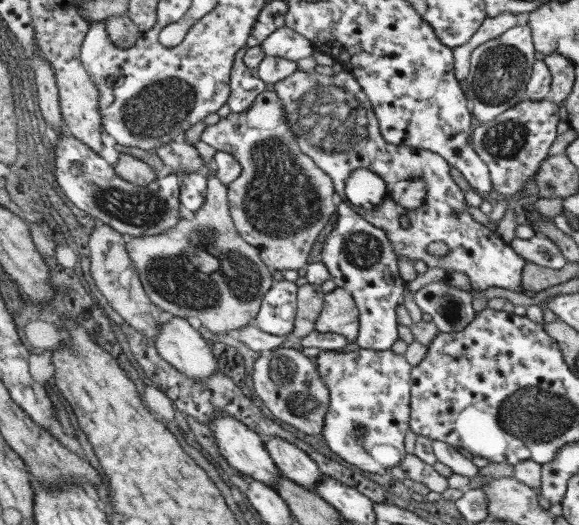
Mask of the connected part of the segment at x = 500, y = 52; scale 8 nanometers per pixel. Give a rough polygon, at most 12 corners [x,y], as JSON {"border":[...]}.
{"border":[[525,20],[472,51],[460,85],[478,124],[527,99]]}

